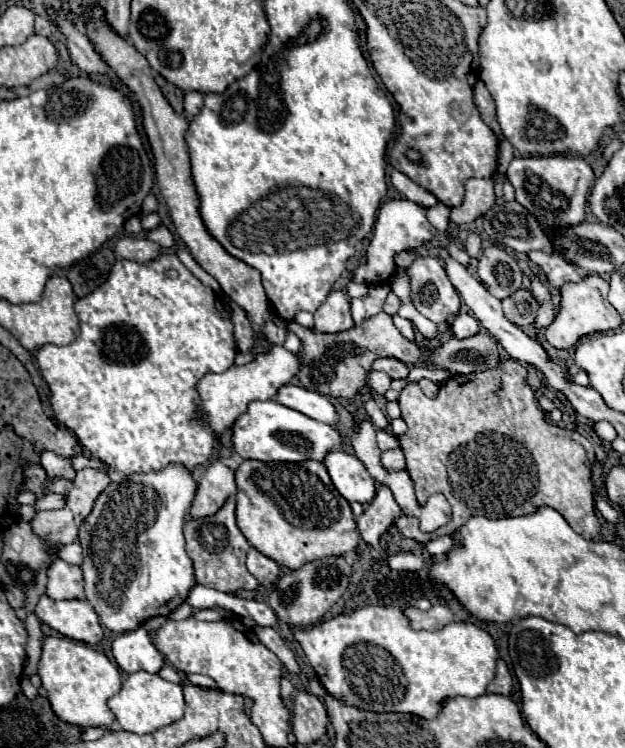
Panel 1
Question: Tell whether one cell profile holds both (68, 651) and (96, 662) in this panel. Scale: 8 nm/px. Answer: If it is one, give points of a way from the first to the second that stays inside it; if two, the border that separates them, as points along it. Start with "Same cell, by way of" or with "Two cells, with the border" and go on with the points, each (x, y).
Same cell, by way of (83, 653)

